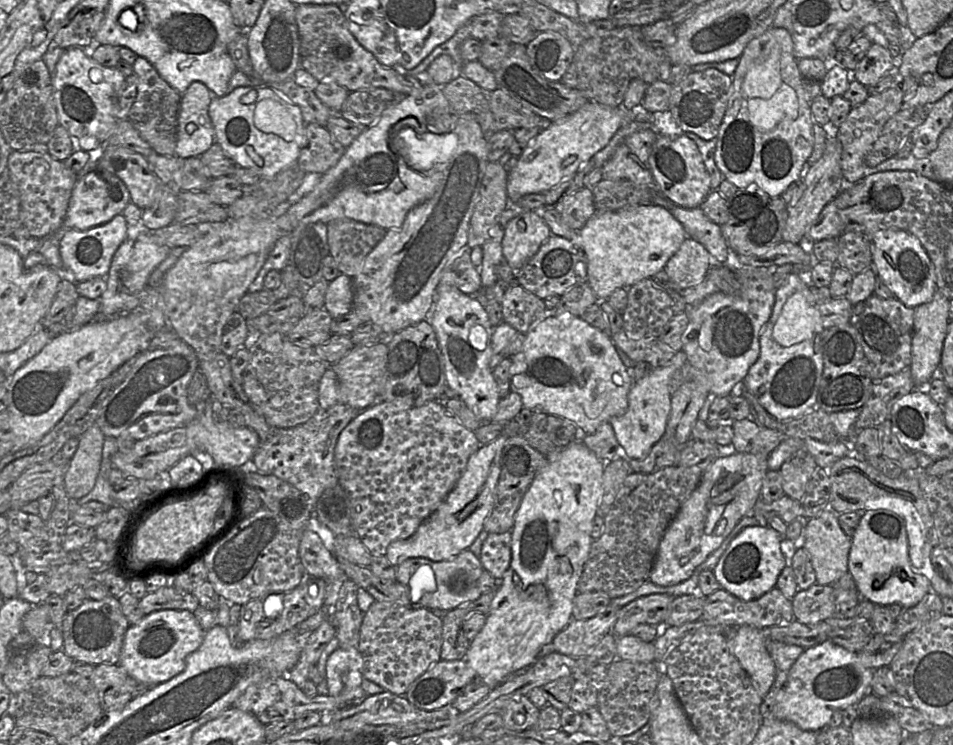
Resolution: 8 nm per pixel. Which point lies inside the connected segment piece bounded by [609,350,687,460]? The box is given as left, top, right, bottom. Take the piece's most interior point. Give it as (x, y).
(649, 401)

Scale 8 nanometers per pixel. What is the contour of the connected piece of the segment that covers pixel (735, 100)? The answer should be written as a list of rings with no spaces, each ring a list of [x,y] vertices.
[[[771,26],[762,35],[752,39],[744,48],[742,55],[738,58],[739,63],[732,76],[732,86],[730,88],[730,97],[727,103],[723,120],[721,122],[717,135],[717,144],[714,160],[723,176],[730,183],[739,189],[747,187],[757,187],[771,197],[781,197],[782,193],[792,184],[801,179],[801,173],[808,158],[811,156],[814,144],[813,125],[815,124],[809,101],[806,99],[806,91],[804,87],[804,79],[797,66],[797,58],[793,55],[793,41],[790,33],[784,28]]]

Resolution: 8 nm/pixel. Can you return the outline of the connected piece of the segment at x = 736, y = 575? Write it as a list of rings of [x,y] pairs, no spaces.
[[[748,526],[743,528],[730,542],[713,570],[721,587],[744,601],[758,599],[776,587],[777,579],[786,566],[786,559],[780,546],[781,537],[771,527]]]

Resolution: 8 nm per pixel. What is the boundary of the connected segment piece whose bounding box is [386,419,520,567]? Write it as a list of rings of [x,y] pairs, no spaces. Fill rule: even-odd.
[[[514,419],[505,424],[500,436],[481,445],[468,459],[466,467],[441,504],[419,525],[409,538],[390,543],[386,557],[394,567],[410,558],[426,558],[434,562],[446,561],[468,549],[483,530],[484,521],[492,511],[497,495],[500,457],[506,439],[516,436],[519,423]]]

